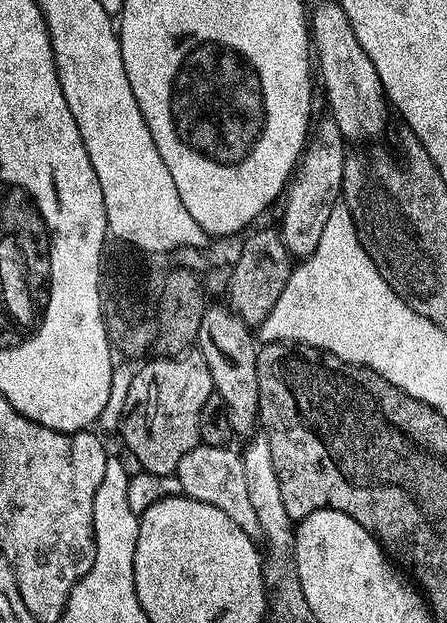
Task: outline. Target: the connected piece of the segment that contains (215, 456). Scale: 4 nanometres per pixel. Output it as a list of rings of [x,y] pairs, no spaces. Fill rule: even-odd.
[[[202,445],[189,449],[177,465],[174,475],[181,481],[183,494],[190,499],[205,501],[205,505],[217,505],[221,513],[233,520],[245,533],[253,537],[259,535],[259,522],[253,505],[249,502],[247,478],[243,472],[243,457],[238,450],[231,451],[230,446],[204,447]]]

